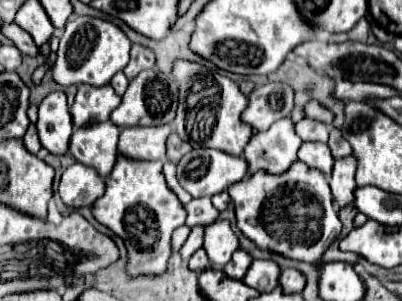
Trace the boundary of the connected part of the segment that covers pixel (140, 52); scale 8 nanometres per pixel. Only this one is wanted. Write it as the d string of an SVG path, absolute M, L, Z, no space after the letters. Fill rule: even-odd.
M132 45L132 51L130 51L130 63L126 65L124 69L124 75L128 79L134 79L140 71L146 71L146 69L152 69L154 67L154 53L142 45Z

